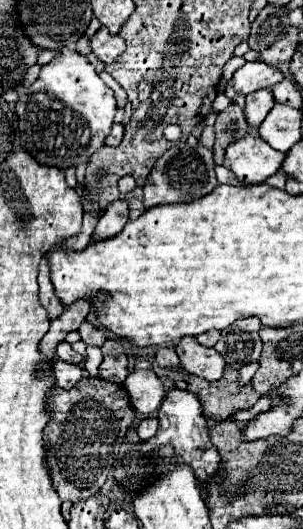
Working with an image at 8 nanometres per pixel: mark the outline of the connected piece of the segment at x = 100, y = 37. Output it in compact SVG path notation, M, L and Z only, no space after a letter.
M101 27L101 29L93 35L93 39L91 39L91 49L93 49L93 53L95 53L105 65L109 65L109 63L115 63L115 61L123 55L123 51L125 51L125 41L123 41L121 37L117 37L117 41L115 41L115 37L109 35L105 27Z

